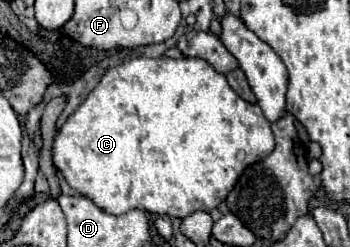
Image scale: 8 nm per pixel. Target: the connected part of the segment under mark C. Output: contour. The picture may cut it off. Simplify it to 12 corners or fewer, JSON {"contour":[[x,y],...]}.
{"contour":[[202,58],[110,68],[58,130],[108,214],[186,218],[274,150]]}

